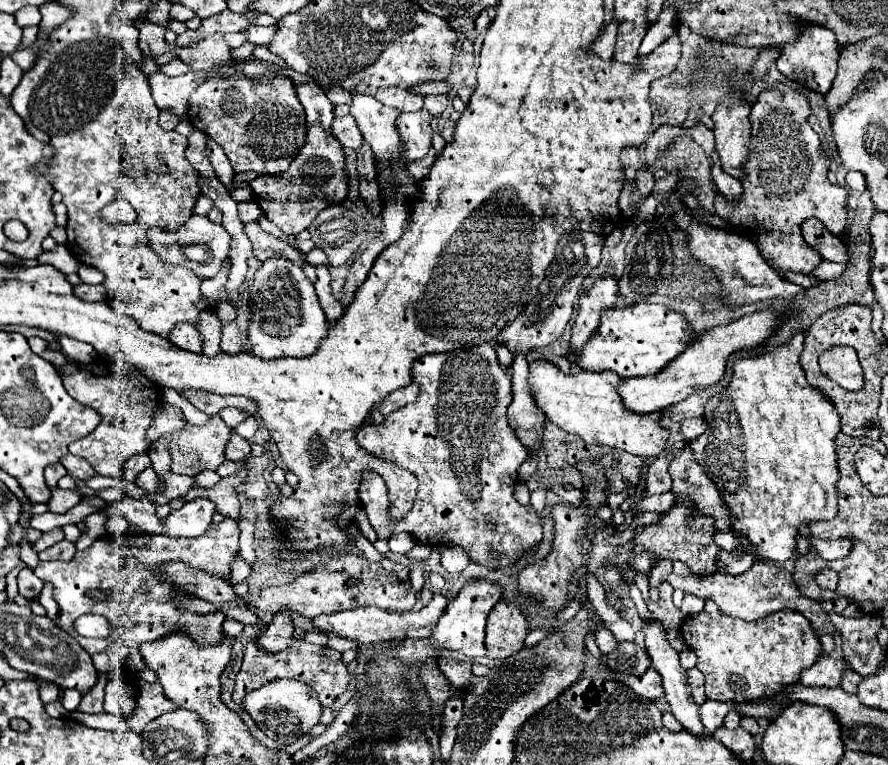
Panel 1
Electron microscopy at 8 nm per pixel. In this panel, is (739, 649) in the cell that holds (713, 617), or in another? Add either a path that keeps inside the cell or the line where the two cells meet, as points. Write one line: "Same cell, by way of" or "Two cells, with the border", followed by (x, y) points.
Same cell, by way of (717, 640)

